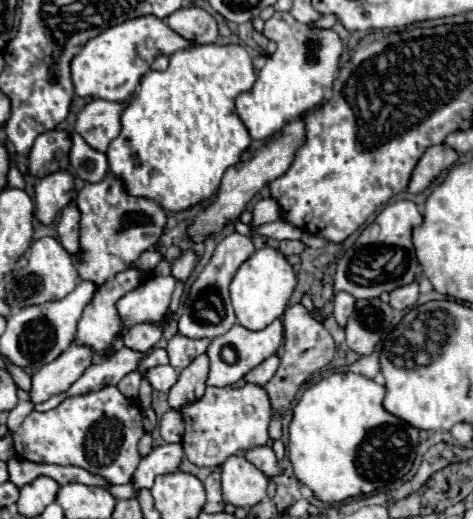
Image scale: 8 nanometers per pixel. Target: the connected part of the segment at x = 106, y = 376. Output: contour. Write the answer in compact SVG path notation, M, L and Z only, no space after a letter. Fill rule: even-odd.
M121 348L119 352L113 354L113 358L97 362L93 366L89 366L85 370L85 374L63 394L57 394L53 398L49 398L47 402L41 402L35 406L35 410L39 412L47 412L51 408L55 408L57 404L61 404L61 400L65 400L67 396L75 396L75 394L85 394L91 390L101 390L103 386L115 386L125 374L137 370L137 366L145 360L147 356L143 352L135 352L129 348Z

